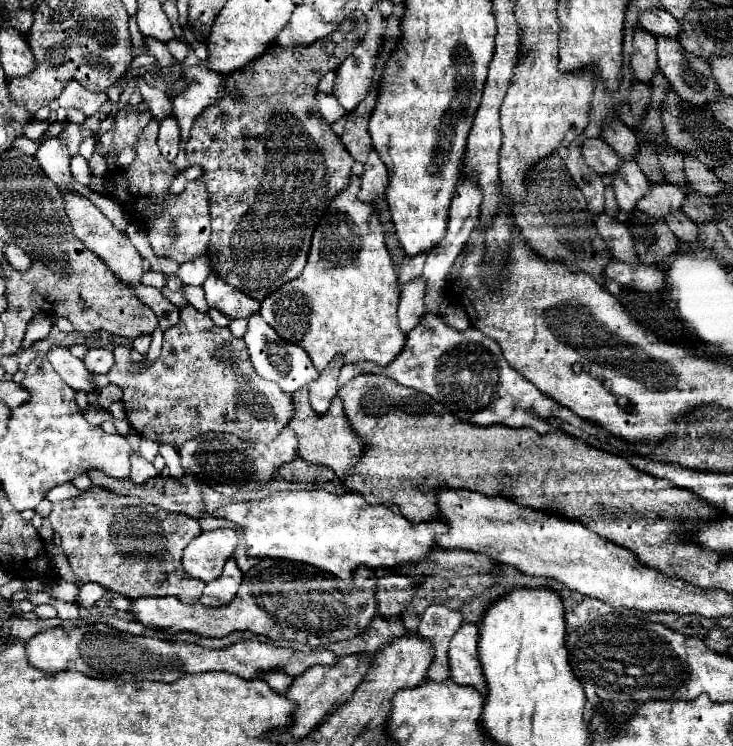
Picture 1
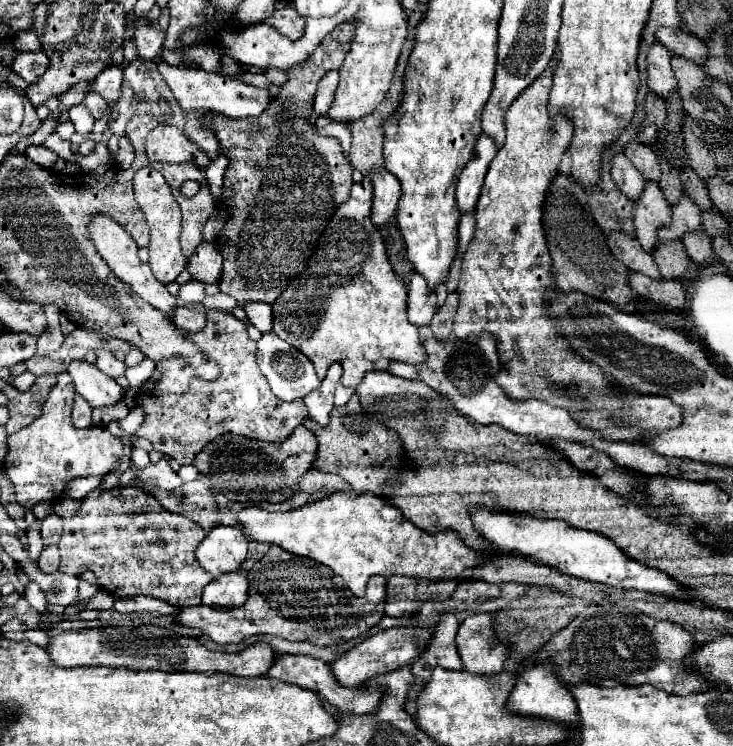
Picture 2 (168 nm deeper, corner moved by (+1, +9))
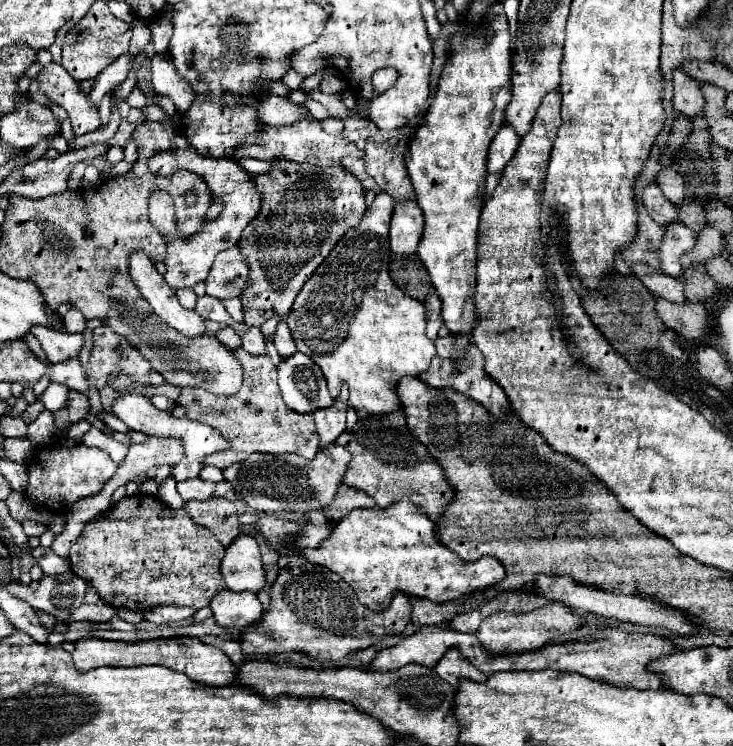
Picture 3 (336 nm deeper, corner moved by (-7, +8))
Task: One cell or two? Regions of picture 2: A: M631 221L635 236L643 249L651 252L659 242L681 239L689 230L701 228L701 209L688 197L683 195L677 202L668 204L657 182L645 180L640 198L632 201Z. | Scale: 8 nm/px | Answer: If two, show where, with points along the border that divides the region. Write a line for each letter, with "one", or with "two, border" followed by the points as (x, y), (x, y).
A: two, border (669, 204), (670, 218), (666, 224), (661, 225), (656, 230), (656, 236), (659, 241)

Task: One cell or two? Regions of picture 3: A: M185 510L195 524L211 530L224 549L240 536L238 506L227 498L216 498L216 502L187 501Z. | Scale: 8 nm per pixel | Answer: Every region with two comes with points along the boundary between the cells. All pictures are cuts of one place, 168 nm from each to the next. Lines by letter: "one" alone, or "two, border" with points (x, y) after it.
A: one

